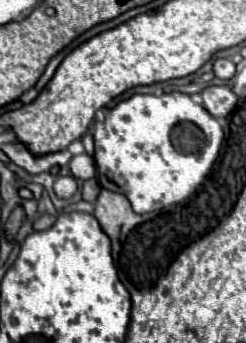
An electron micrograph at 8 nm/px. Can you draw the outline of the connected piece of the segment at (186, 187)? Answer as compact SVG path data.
M134 94L110 108L102 122L94 122L96 180L102 188L124 194L138 214L167 210L191 198L203 185L208 170L214 166L220 154L222 140L224 130L218 120L212 118L212 114L208 114L208 110L204 110L204 106L194 102L188 94Z

